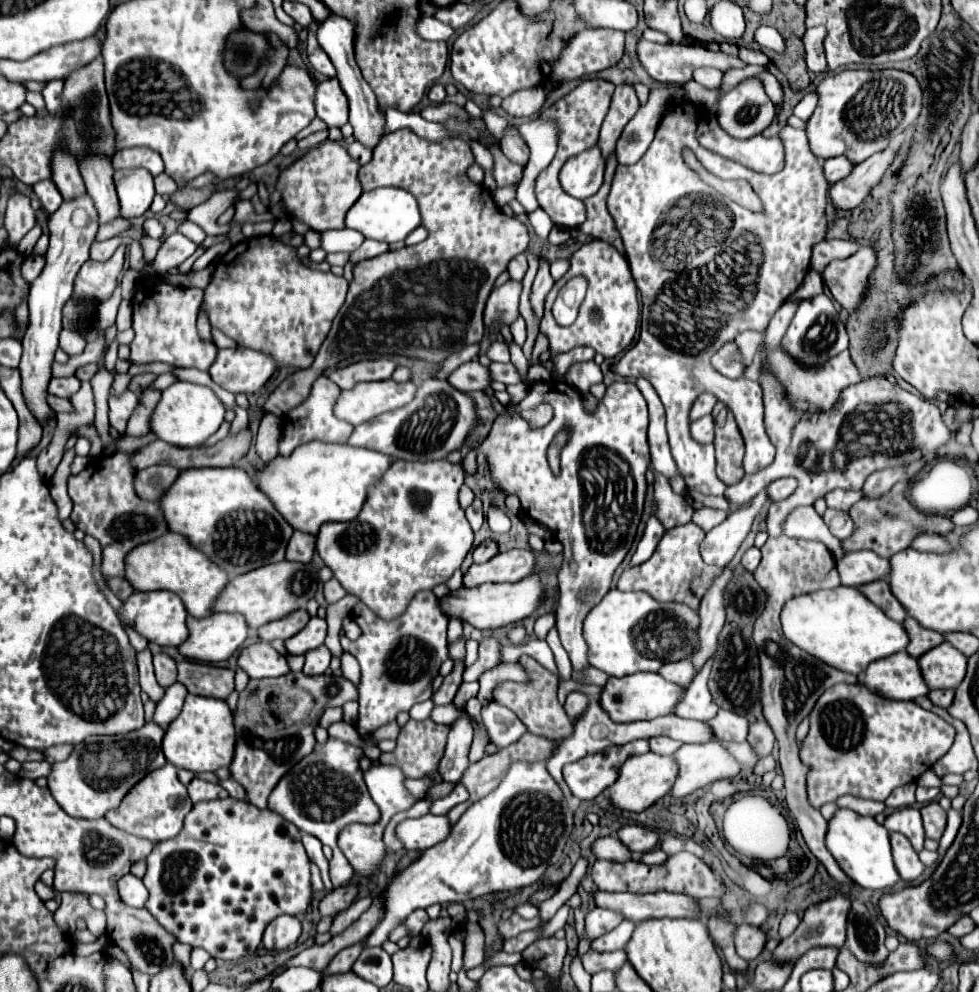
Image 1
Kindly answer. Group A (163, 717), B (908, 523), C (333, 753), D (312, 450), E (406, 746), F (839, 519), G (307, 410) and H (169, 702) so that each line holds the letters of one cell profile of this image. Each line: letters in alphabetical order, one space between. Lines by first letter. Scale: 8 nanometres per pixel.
A H
B
C
D
E
F
G

